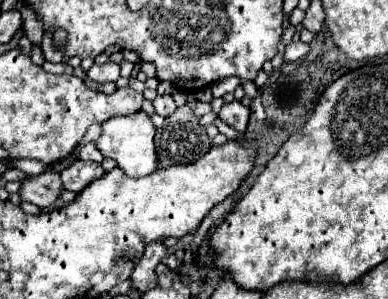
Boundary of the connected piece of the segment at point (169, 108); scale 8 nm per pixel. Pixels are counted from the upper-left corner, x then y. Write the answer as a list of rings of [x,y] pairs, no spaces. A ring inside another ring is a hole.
[[[156,96],[156,100],[152,104],[156,108],[156,114],[160,114],[160,116],[170,116],[176,110],[172,96]]]

